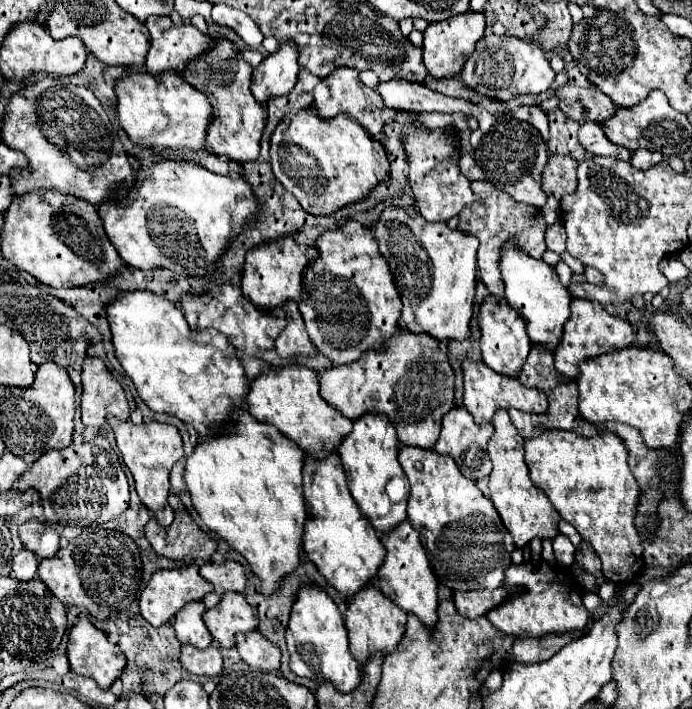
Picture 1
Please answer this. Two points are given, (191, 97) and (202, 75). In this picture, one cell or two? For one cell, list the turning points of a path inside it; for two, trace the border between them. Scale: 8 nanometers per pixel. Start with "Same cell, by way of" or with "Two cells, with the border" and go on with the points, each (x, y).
Two cells, with the border (181, 74), (186, 83), (203, 92), (211, 103), (212, 118), (211, 121), (208, 121), (204, 149)

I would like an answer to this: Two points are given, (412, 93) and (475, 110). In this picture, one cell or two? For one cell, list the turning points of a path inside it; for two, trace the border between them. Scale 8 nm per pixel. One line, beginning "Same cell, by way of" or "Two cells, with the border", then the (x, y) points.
Same cell, by way of (443, 107)

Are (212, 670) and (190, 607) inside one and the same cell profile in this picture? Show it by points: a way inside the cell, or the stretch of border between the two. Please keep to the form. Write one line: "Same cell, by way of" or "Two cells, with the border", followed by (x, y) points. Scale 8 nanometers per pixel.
Two cells, with the border (182, 645), (192, 644), (197, 648), (205, 649), (207, 648), (207, 646), (210, 646), (212, 643), (214, 643)

